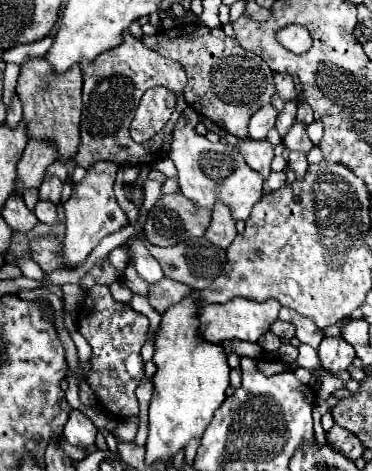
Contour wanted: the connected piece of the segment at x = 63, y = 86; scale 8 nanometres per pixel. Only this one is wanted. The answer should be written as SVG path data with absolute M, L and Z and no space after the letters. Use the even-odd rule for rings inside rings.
M32 58L26 60L20 66L18 76L18 98L24 106L24 122L26 122L26 134L30 140L44 140L52 142L58 152L58 162L66 164L74 158L78 144L80 144L80 114L82 114L82 74L80 66L72 66L72 70L60 74L60 78L54 78L52 84L44 82L46 76L52 76L52 70L48 70L48 62L44 58Z

